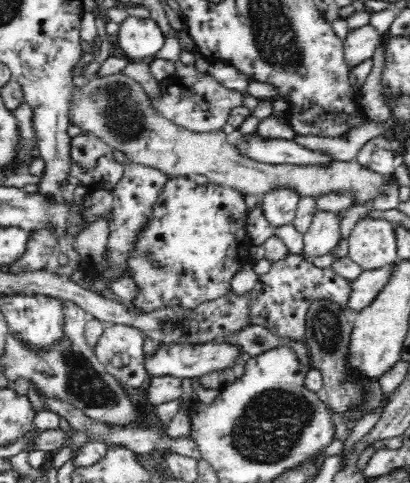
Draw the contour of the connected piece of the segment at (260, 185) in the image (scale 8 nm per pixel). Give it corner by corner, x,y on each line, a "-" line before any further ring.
126,67
118,73
106,76
97,72
89,77
82,87
72,85
68,95
68,115
73,123
73,130
96,136
112,149
122,151
126,155
126,159
160,170
169,175
170,178
206,175
209,181
214,181
220,185
235,186
244,194
256,193
259,195
270,191
274,185
284,185
284,183
293,185
301,196
310,194
321,196
330,193
330,191
338,191
338,189
353,189
357,193
359,203
368,201
370,197
376,195
376,189
378,189
380,181
389,180
390,176
374,174
356,160
334,162
331,168
314,168
290,165
275,166
257,162
248,156
242,156
233,145
228,143
227,134
222,129
213,130
212,132
188,130
184,126
180,126
179,123
172,121
171,118
166,117
162,109
159,109
153,99
148,96
144,86
134,77
128,77
125,69

